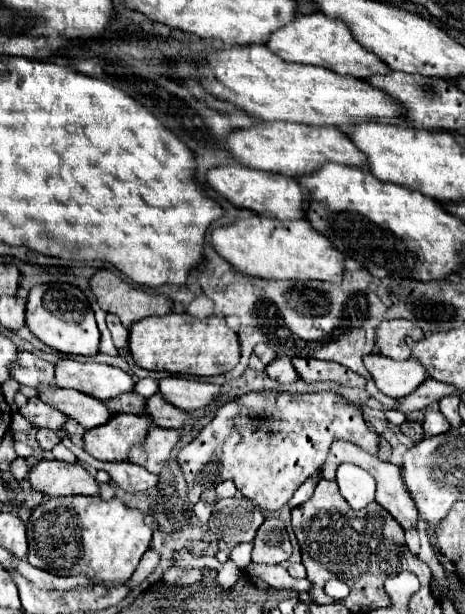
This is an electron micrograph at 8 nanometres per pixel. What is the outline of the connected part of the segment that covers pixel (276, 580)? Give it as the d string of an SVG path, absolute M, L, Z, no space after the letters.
M251 563L247 567L247 573L251 577L265 579L269 587L275 589L293 589L293 591L309 591L309 581L307 579L295 579L289 575L289 571L281 565L255 565Z

